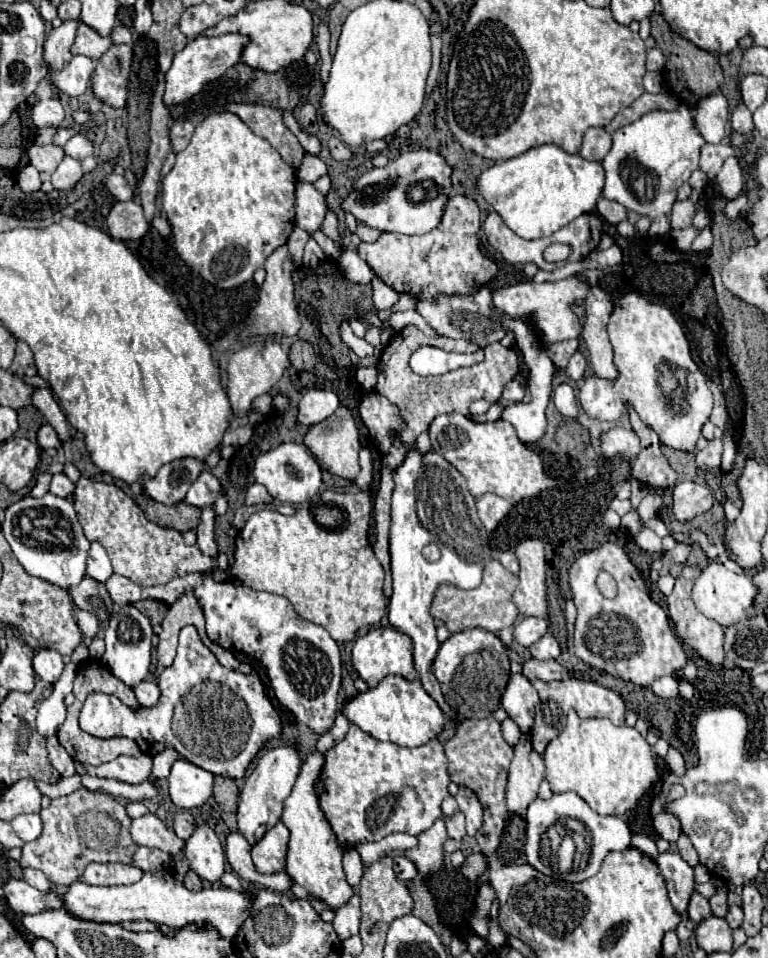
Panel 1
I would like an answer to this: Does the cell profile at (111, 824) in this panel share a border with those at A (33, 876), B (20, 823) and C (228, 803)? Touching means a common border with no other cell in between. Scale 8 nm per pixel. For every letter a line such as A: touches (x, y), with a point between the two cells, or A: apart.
A: touches (42, 872)
B: touches (41, 830)
C: apart

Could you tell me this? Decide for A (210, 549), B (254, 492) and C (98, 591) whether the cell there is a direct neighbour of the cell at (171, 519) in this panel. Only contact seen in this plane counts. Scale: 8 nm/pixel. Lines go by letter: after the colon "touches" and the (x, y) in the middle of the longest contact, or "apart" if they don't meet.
A: touches (199, 519)
B: apart
C: apart

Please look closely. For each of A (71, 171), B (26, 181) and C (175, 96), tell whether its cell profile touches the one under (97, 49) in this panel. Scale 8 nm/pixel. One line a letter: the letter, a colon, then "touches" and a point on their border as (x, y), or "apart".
A: apart
B: apart
C: apart

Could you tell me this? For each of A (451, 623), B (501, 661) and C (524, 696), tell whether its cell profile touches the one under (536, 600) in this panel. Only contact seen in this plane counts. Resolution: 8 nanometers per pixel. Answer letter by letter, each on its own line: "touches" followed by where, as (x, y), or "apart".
A: touches (513, 594)
B: apart
C: apart

